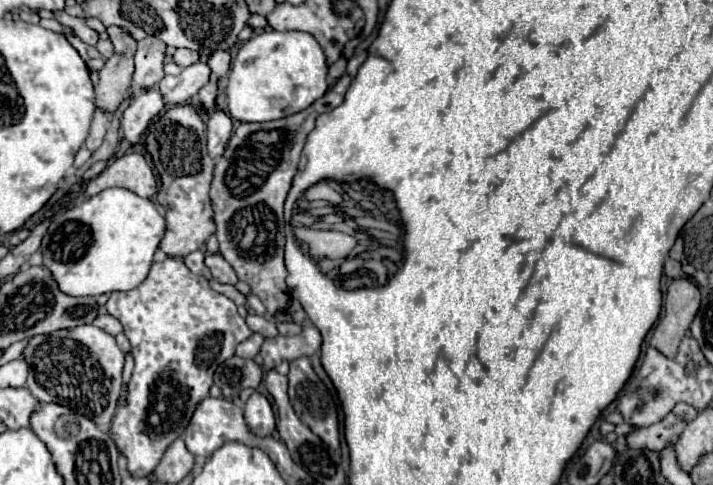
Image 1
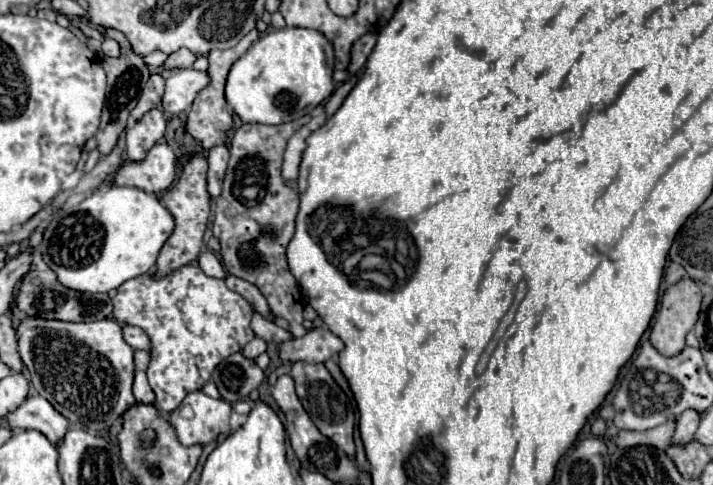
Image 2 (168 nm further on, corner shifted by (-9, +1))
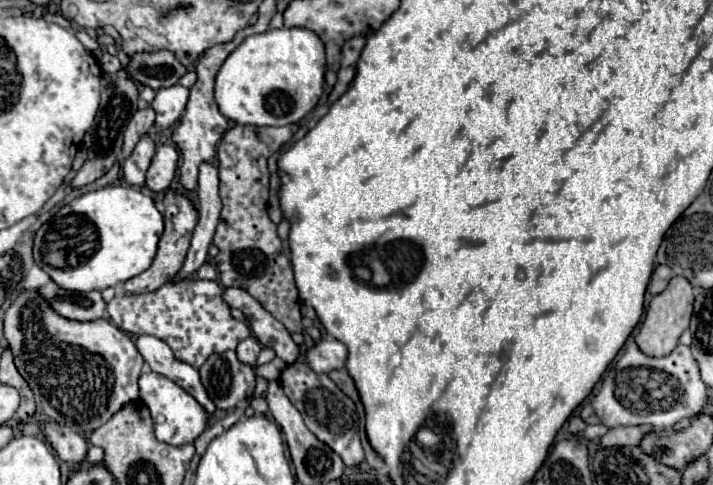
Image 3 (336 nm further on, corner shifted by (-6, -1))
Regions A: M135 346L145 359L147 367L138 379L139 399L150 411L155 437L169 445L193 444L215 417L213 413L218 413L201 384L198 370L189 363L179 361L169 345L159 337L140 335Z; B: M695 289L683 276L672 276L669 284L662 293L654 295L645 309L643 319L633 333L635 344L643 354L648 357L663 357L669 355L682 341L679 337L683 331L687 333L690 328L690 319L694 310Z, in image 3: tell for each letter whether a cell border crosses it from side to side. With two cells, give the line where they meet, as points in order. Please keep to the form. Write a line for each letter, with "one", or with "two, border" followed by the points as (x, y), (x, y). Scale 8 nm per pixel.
A: two, border (146, 368), (159, 372), (178, 384), (204, 410), (209, 420)
B: one

